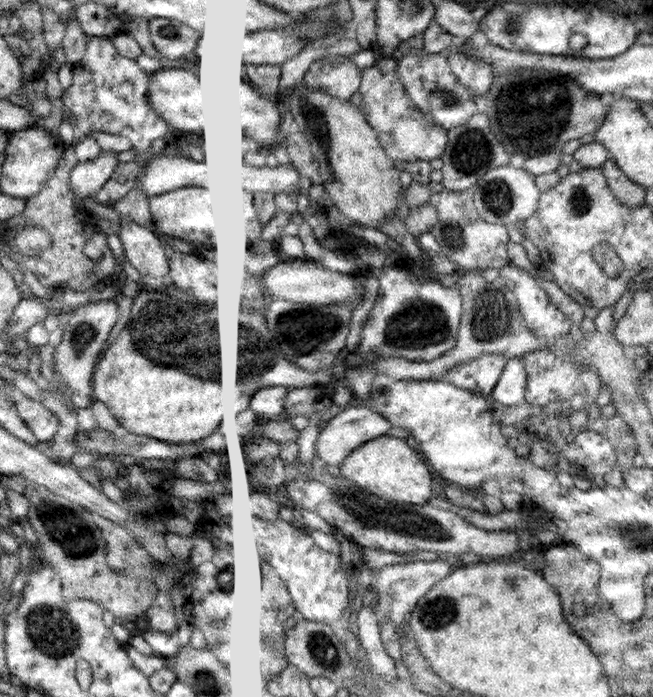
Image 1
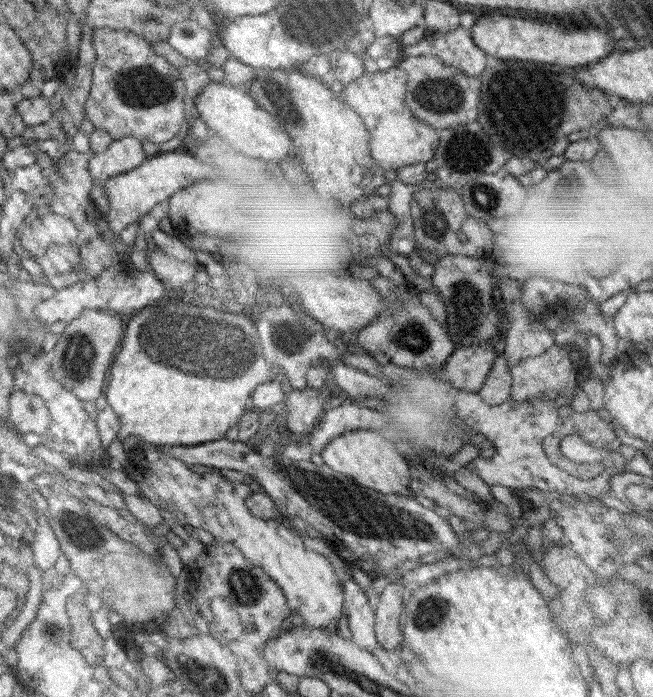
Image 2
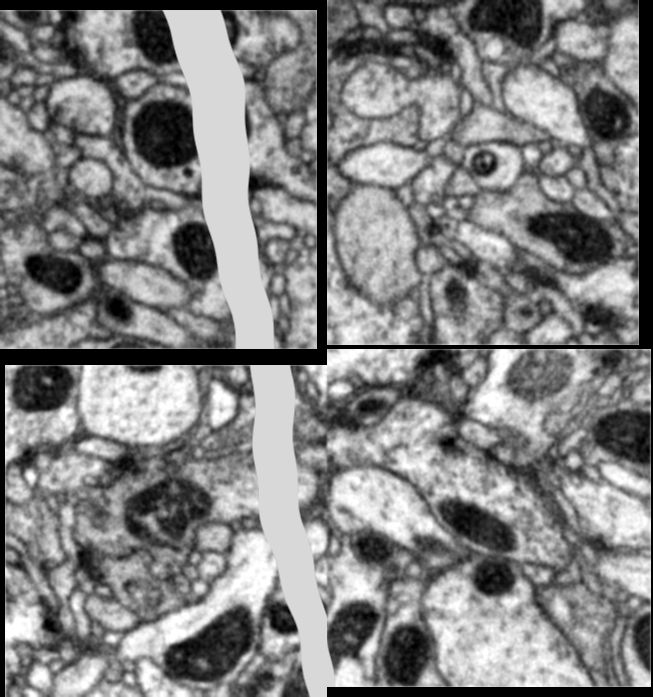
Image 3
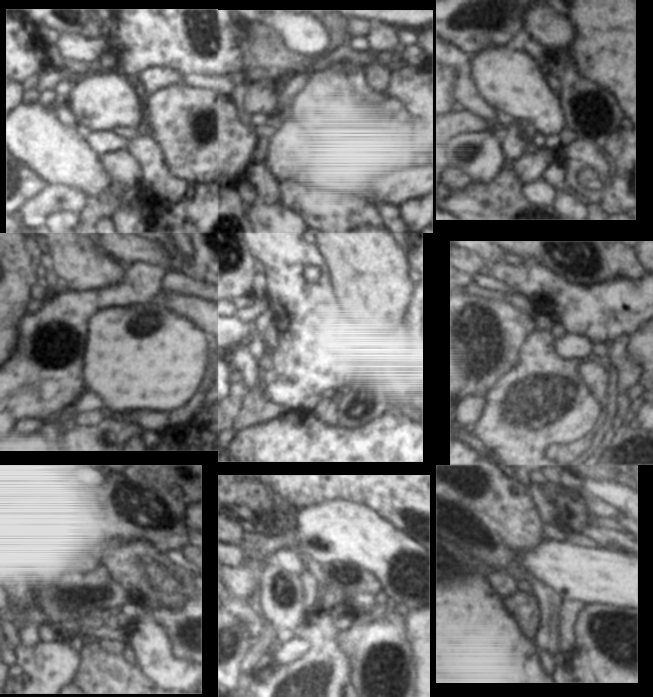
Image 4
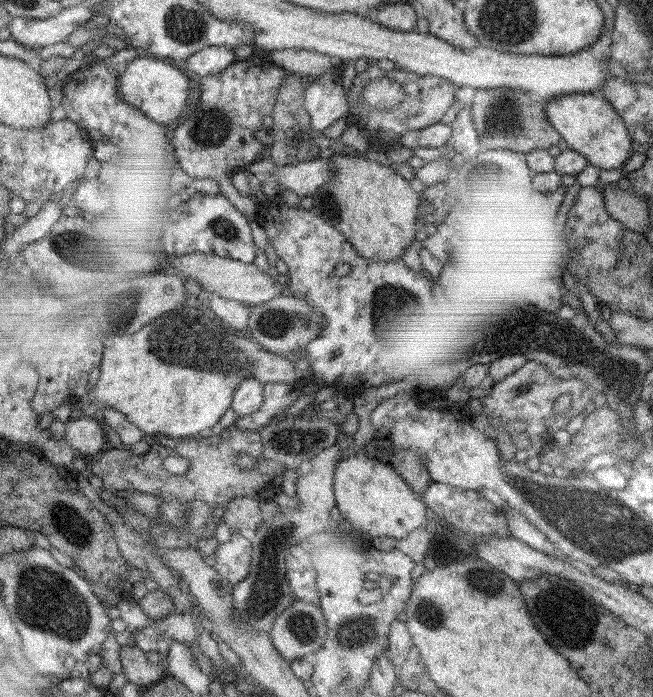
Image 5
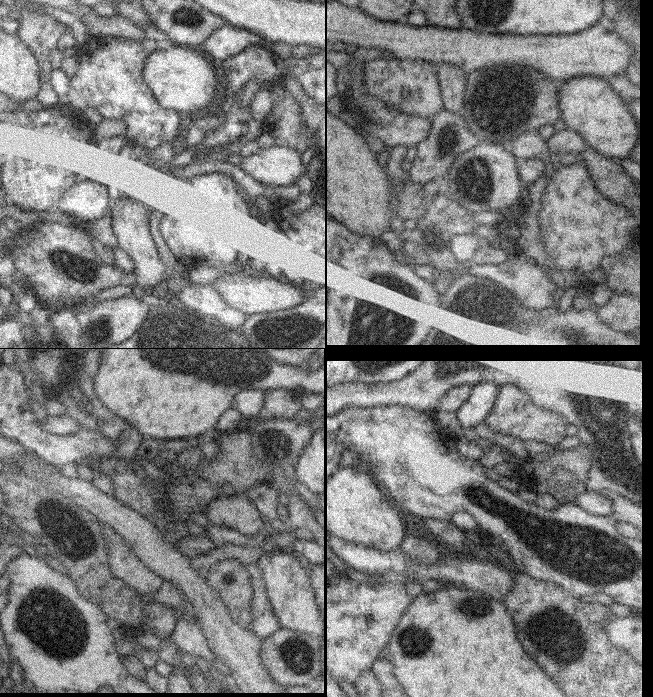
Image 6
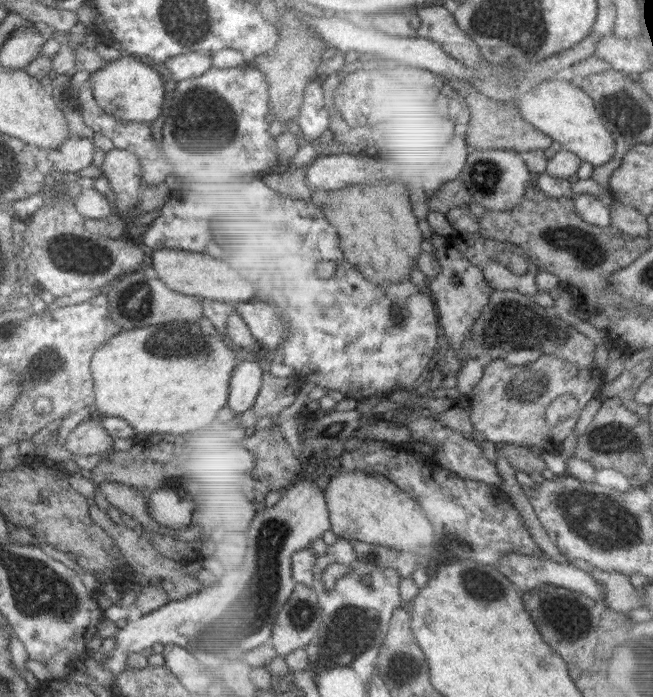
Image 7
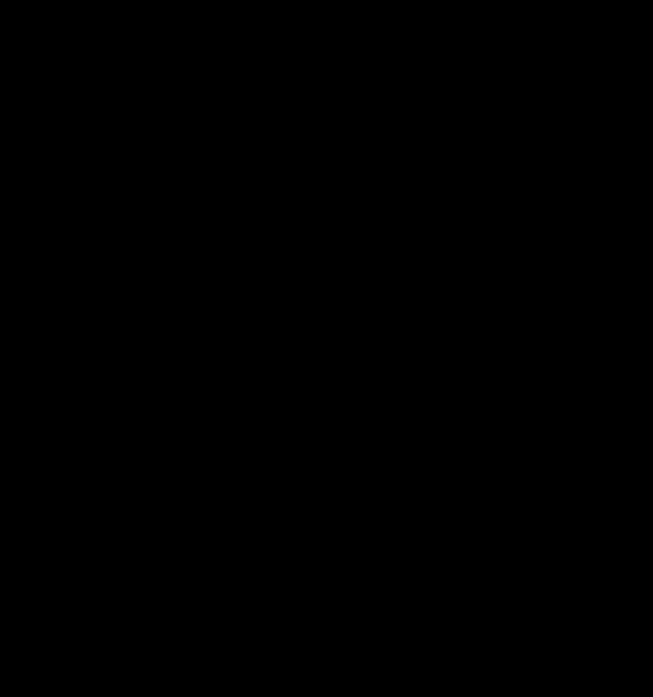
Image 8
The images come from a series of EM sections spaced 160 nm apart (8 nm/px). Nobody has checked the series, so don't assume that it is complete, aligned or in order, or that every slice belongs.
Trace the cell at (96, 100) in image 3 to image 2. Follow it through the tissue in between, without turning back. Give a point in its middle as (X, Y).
(231, 112)

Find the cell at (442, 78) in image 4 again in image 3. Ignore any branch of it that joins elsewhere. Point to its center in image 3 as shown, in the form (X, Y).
(374, 91)

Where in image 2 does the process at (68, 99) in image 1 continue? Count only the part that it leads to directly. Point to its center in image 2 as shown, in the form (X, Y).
(135, 92)

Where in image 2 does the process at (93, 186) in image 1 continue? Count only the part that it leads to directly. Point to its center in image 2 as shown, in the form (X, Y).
(123, 155)

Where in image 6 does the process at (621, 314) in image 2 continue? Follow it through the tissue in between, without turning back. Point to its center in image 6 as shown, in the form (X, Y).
(626, 313)

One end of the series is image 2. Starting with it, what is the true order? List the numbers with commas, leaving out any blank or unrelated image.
2, 1, 6, 5, 7, 3, 4

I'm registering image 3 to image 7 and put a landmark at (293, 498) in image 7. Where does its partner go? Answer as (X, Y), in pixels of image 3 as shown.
(315, 510)

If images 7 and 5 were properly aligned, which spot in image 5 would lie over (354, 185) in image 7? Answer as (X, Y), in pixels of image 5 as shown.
(354, 185)

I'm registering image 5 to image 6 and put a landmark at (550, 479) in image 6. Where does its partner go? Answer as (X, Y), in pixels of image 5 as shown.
(566, 452)

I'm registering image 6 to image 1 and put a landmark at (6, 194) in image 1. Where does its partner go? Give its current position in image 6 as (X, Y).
(11, 206)

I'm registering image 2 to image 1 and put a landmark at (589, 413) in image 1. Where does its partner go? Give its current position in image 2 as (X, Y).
(573, 413)

